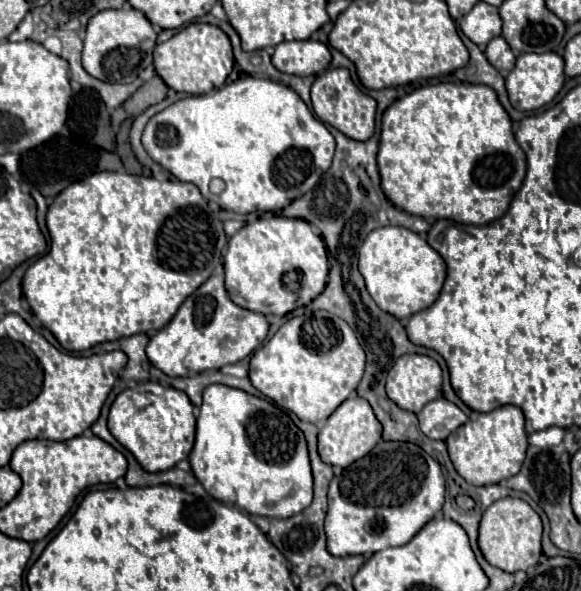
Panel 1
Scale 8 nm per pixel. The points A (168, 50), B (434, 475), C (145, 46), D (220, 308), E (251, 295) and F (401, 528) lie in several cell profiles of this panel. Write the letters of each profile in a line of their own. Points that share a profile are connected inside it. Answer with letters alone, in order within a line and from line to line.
A
B F
C
D
E

